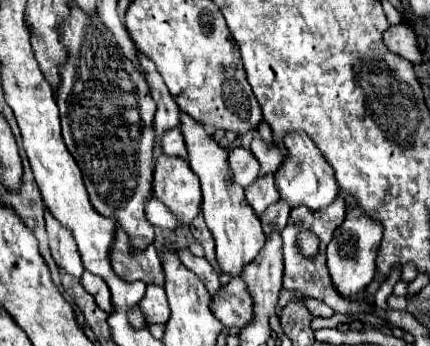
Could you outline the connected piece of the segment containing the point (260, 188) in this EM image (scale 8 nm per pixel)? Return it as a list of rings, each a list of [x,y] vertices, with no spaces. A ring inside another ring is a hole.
[[[273,175],[259,177],[253,185],[249,185],[249,189],[245,189],[245,197],[247,197],[249,205],[253,207],[253,211],[257,215],[261,215],[269,205],[277,203],[279,201],[279,193],[275,189]]]

